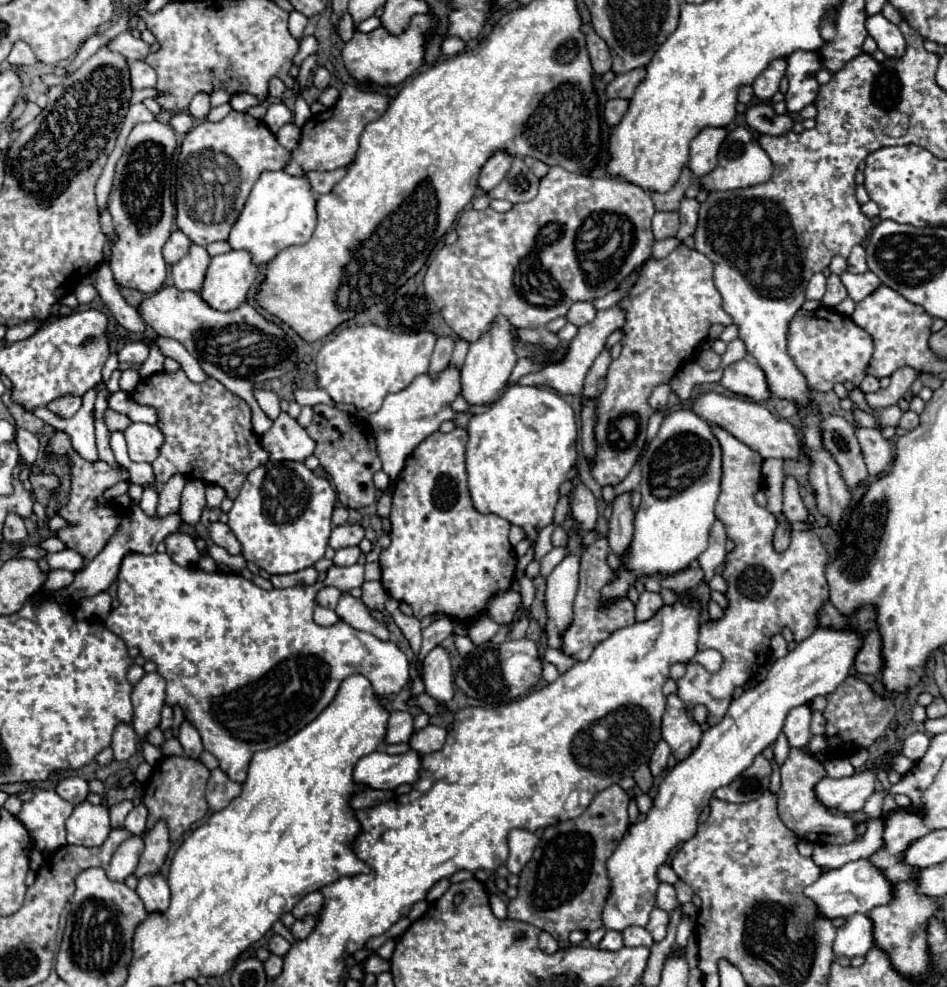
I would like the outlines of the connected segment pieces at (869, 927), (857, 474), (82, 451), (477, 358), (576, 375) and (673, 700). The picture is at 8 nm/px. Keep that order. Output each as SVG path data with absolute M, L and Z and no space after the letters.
M865 913L851 915L843 923L843 927L839 927L837 939L833 943L833 951L835 951L835 957L841 957L841 955L863 957L873 947L873 941L875 941L875 933L873 933L873 921L869 919L869 915Z
M839 415L823 419L821 443L825 443L825 451L829 451L833 459L837 459L841 475L849 487L859 485L867 477L867 467L863 463L863 455L855 437L855 425Z
M89 389L83 395L83 405L77 411L77 415L73 415L71 419L59 419L53 417L53 413L47 407L35 409L33 415L37 415L39 419L43 419L47 425L51 425L53 429L63 429L69 437L71 443L75 447L75 451L87 459L87 461L97 461L97 447L95 447L95 429L93 429L93 405L95 405L95 397L97 397L97 389Z
M503 315L497 317L491 325L491 329L481 335L475 343L469 345L469 353L465 357L465 363L461 367L461 395L469 405L483 405L483 403L493 403L499 399L503 393L503 385L509 379L517 355L515 355L515 343L513 343L513 331L517 331Z
M613 305L611 309L607 311L599 311L597 317L593 319L593 323L587 323L583 327L579 327L575 339L569 343L569 351L565 353L565 359L561 359L561 363L545 363L541 365L537 371L521 377L519 381L515 381L517 385L547 385L555 391L559 391L561 395L579 395L581 389L583 389L583 379L589 371L589 367L593 365L593 361L597 359L597 355L603 351L603 345L605 345L605 339L619 327L623 327L625 323L625 315L623 311Z
M677 695L667 697L661 733L677 761L683 761L699 745L701 727L693 721L693 717L687 713L683 701Z

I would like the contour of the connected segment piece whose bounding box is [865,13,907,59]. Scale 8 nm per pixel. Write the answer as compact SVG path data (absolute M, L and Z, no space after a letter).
M881 13L871 15L865 23L869 35L877 41L877 47L887 55L887 57L895 57L899 59L901 55L905 55L905 39L899 31L897 25L893 25L891 21L887 21Z

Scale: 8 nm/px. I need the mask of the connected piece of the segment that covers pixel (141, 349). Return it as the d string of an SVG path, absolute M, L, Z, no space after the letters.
M129 341L129 343L123 345L121 351L117 351L117 357L119 357L121 363L137 363L137 365L141 365L147 359L147 353L149 353L149 347L145 343Z

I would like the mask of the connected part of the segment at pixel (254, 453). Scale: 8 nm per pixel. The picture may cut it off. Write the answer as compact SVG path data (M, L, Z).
M181 369L175 373L163 371L141 379L131 391L131 399L157 411L155 427L165 435L159 457L153 461L159 483L167 483L173 475L181 473L189 479L219 485L229 499L235 499L245 475L269 461L269 451L261 447L261 437L253 431L249 405L237 399L227 387L221 387L217 379L207 379L197 385L191 383Z

